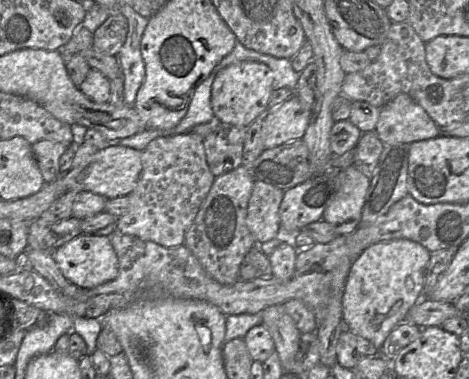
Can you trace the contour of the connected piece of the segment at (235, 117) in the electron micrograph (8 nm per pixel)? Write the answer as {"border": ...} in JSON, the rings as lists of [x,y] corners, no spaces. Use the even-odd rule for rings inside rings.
{"border":[[[241,61],[220,70],[211,88],[211,105],[215,118],[222,123],[248,127],[268,111],[272,82],[272,70],[257,61]]]}

